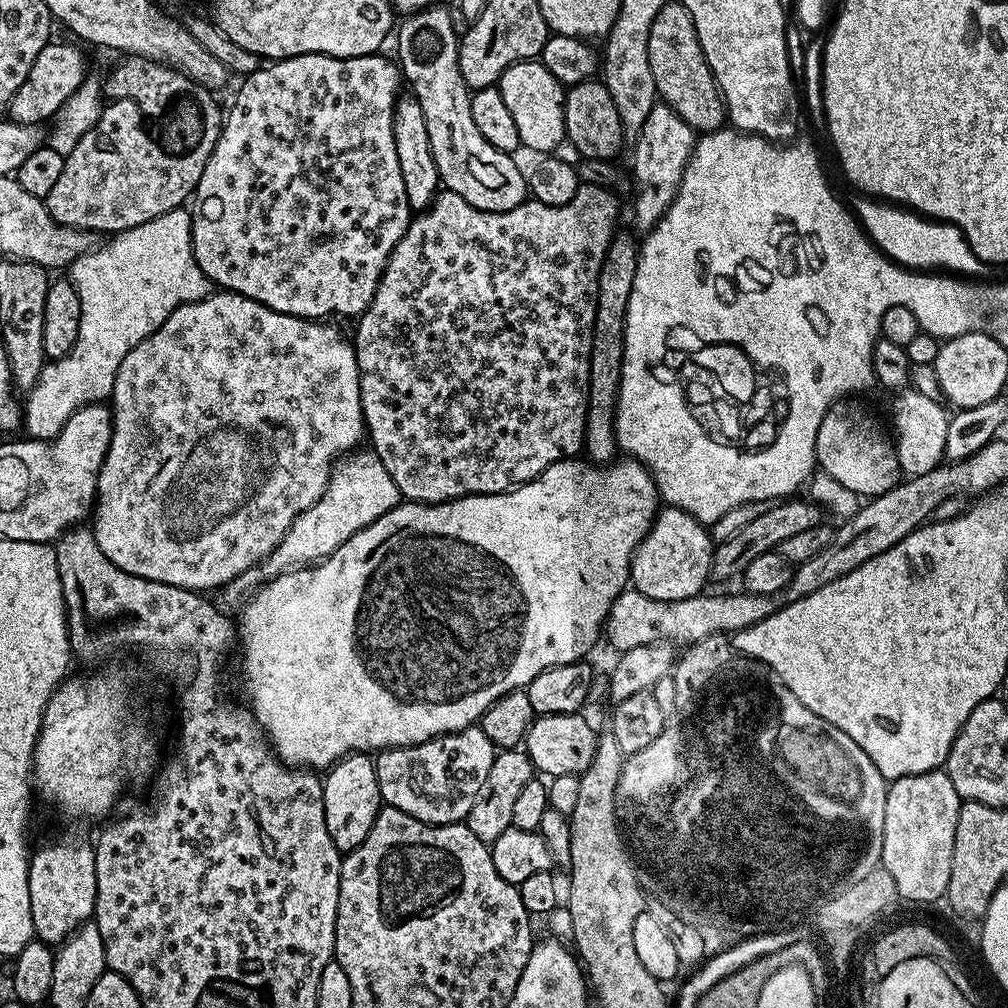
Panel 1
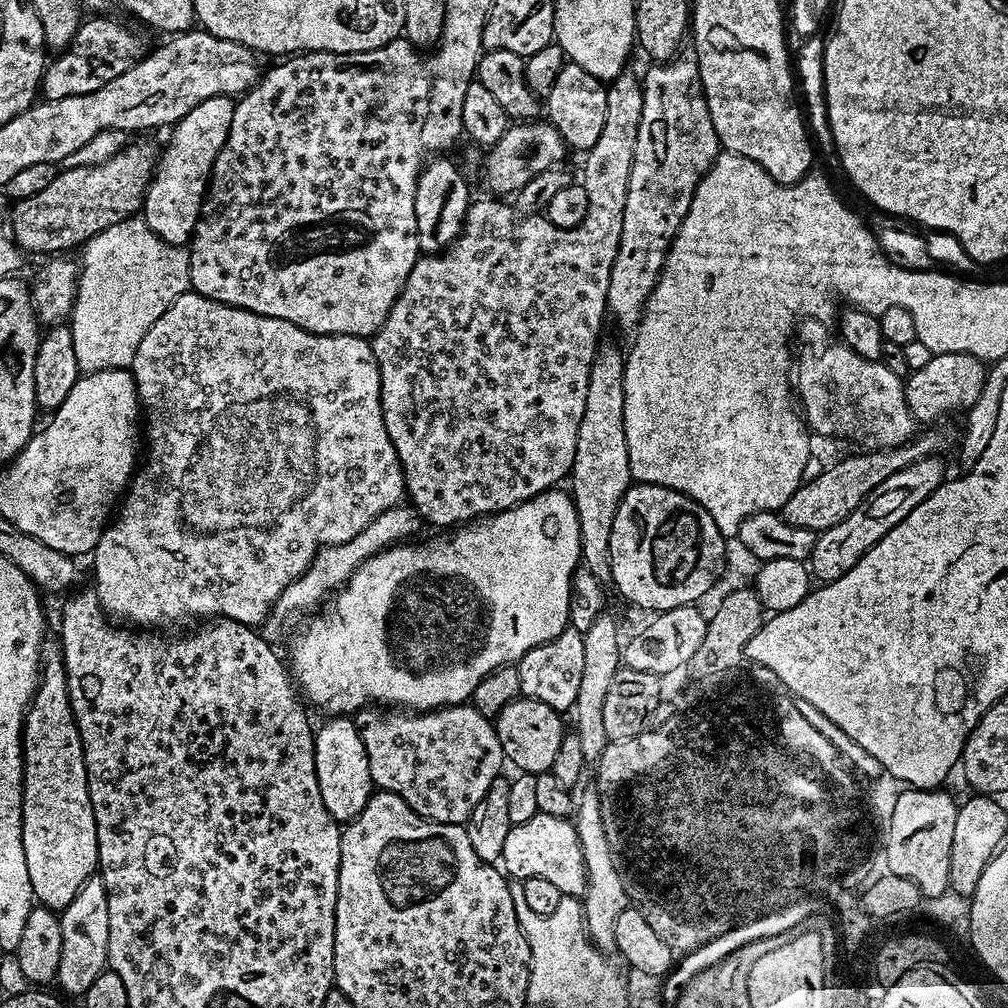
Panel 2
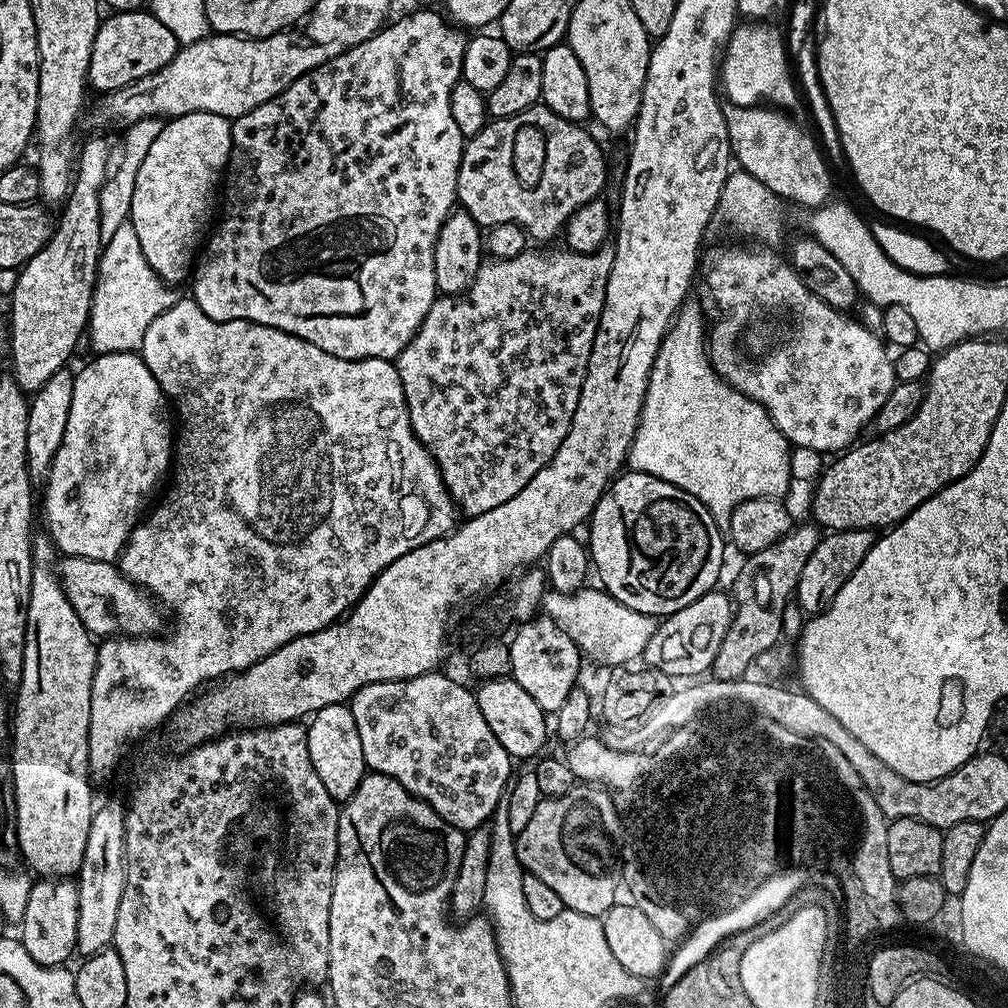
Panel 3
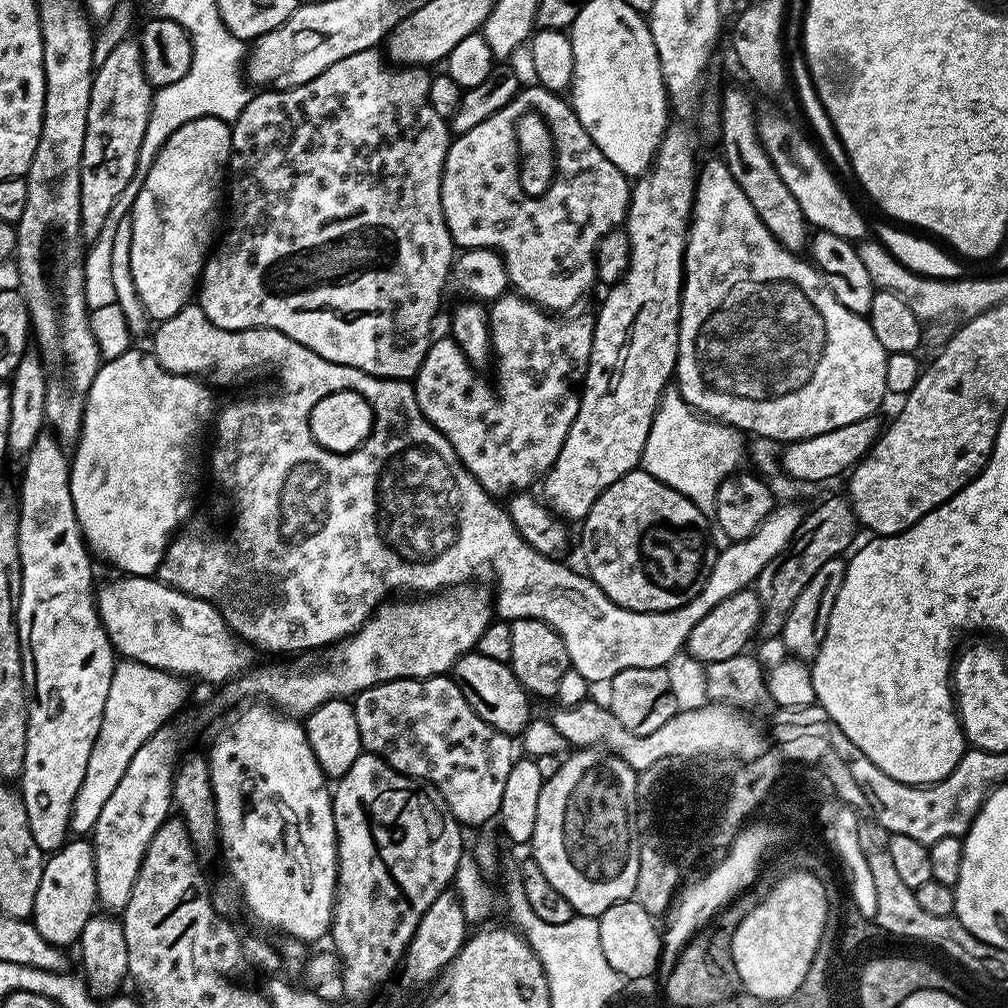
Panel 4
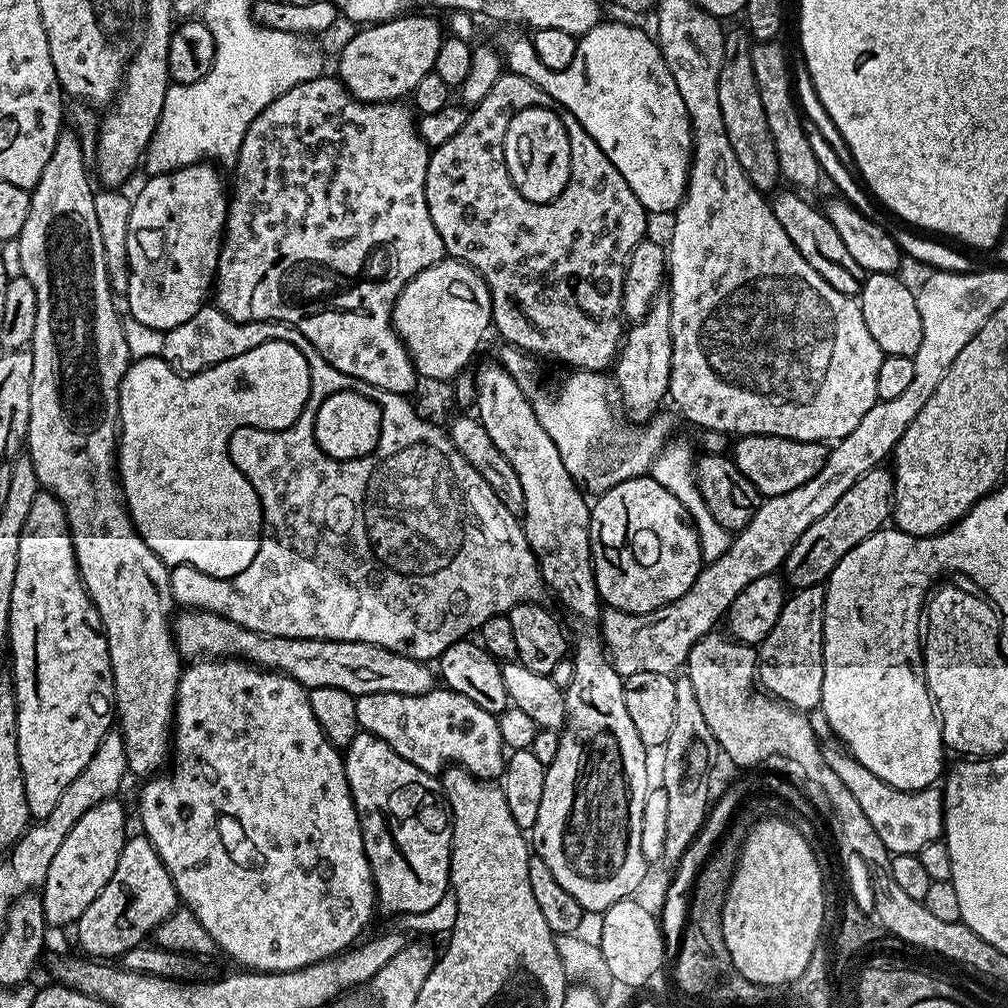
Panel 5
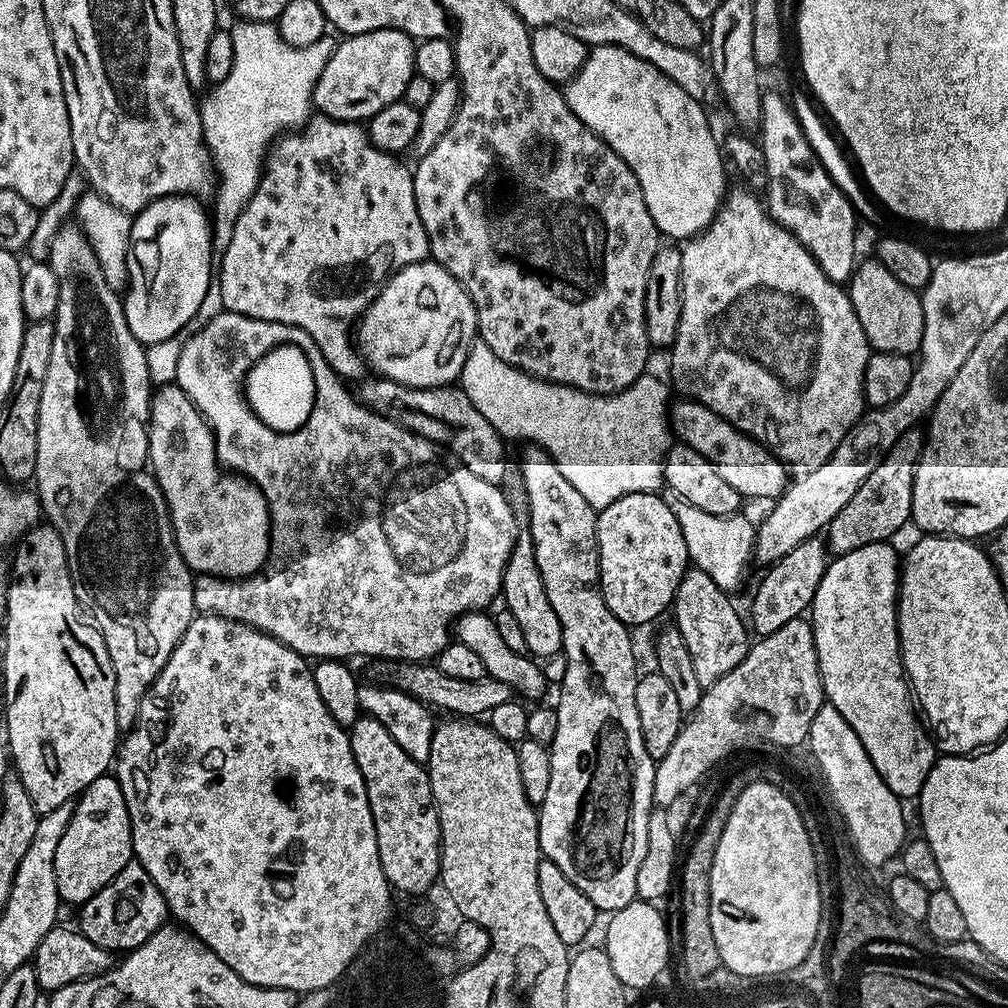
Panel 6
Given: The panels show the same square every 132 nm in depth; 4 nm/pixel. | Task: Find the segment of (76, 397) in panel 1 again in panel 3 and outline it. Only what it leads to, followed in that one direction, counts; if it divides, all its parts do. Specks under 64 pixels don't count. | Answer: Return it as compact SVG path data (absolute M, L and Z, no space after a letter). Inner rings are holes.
M129 222L118 226L114 238L106 242L100 253L100 265L96 271L96 289L92 295L92 309L88 315L87 339L92 339L92 352L134 352L144 346L146 330L158 314L177 302L177 293L146 262L142 246L138 246L138 234Z

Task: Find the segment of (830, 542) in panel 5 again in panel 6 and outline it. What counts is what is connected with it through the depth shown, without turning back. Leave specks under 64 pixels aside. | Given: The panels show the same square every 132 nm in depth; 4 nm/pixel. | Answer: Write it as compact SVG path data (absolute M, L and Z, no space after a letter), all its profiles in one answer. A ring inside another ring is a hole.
M912 427L902 434L886 453L883 460L854 490L854 498L838 510L838 514L828 523L826 547L829 553L841 556L858 546L870 546L891 541L892 535L912 519L912 483L916 473L916 461L924 452L925 433L919 427Z

